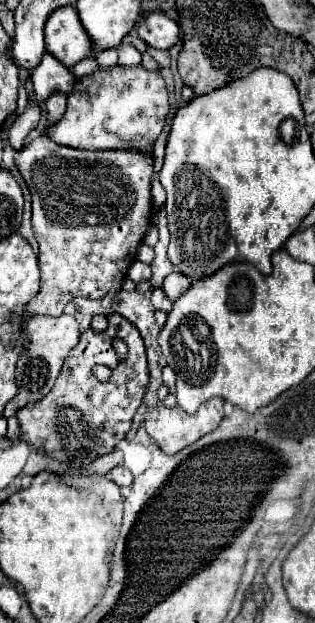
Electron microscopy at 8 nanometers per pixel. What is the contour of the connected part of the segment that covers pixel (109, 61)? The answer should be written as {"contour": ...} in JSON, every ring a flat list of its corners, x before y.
{"contour":[[117,49,99,51,95,57,97,57,97,63,99,63,101,67,115,67,115,65,117,65]]}

